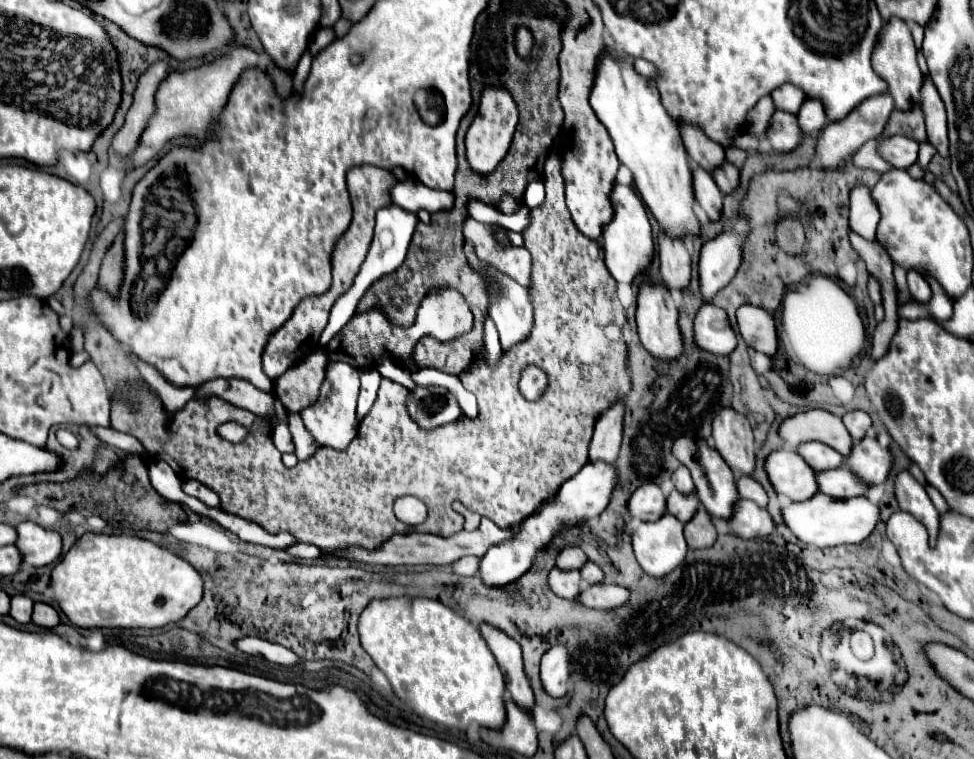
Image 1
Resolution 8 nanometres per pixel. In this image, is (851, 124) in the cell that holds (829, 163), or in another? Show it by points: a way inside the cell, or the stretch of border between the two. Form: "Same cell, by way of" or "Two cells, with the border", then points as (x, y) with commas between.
Same cell, by way of (843, 143)

